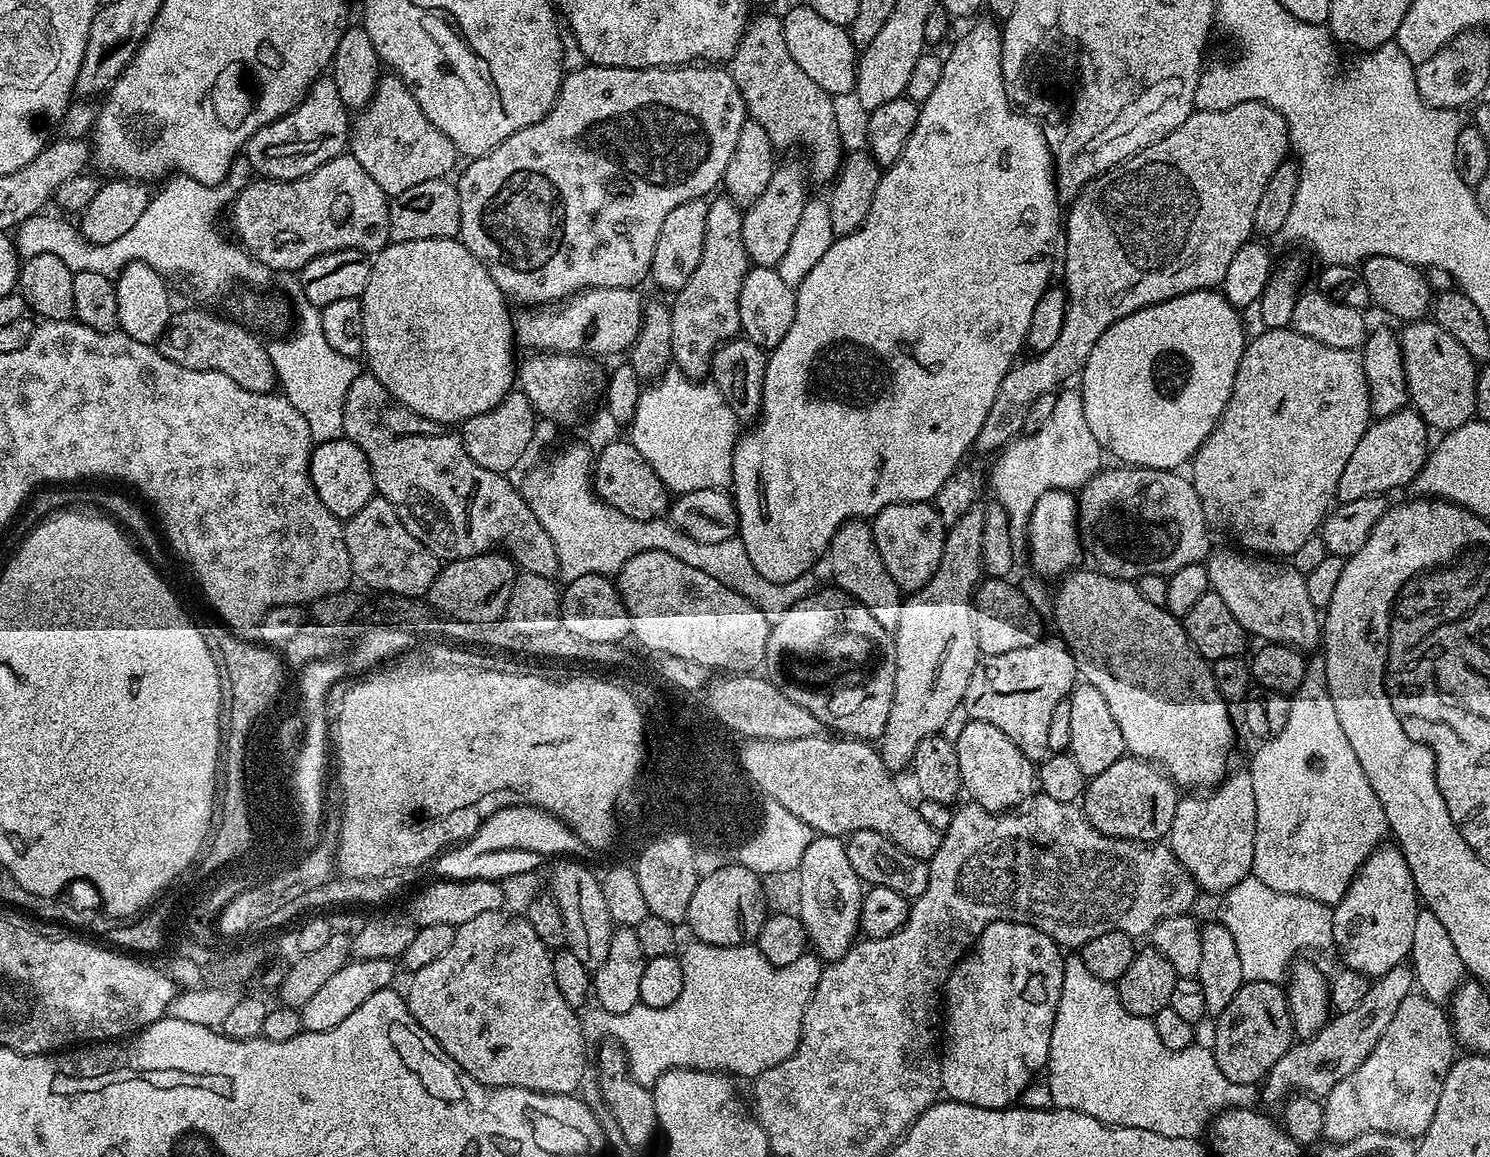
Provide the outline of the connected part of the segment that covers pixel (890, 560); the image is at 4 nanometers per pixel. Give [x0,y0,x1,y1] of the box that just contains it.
[870,502,946,593]

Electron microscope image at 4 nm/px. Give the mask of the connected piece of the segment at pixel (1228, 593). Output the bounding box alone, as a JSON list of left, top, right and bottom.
[1206,550,1322,650]

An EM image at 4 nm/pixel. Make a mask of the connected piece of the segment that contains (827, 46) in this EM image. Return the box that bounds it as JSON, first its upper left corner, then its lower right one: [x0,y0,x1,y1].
[783,2,858,98]

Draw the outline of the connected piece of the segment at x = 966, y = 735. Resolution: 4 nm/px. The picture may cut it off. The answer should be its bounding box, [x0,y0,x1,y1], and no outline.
[955,720,1034,812]

